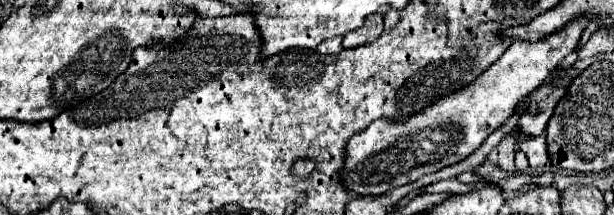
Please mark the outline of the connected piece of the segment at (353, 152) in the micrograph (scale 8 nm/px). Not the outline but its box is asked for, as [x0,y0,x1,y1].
[342,21,588,195]

